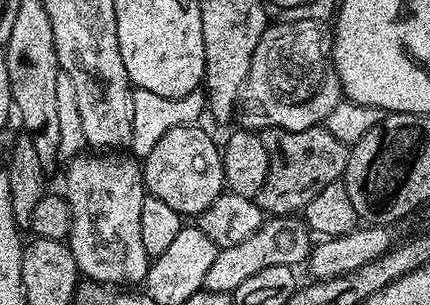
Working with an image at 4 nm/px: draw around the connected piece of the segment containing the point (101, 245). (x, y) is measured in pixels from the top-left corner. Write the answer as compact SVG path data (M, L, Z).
M88 151L67 162L68 178L64 185L68 188L66 198L72 212L72 226L69 227L66 244L74 255L76 266L89 282L99 282L105 287L136 287L139 281L141 284L147 278L150 264L150 258L142 248L141 234L142 203L146 196L144 170L141 162L131 156L121 161L111 161L108 157L111 156L100 151Z

